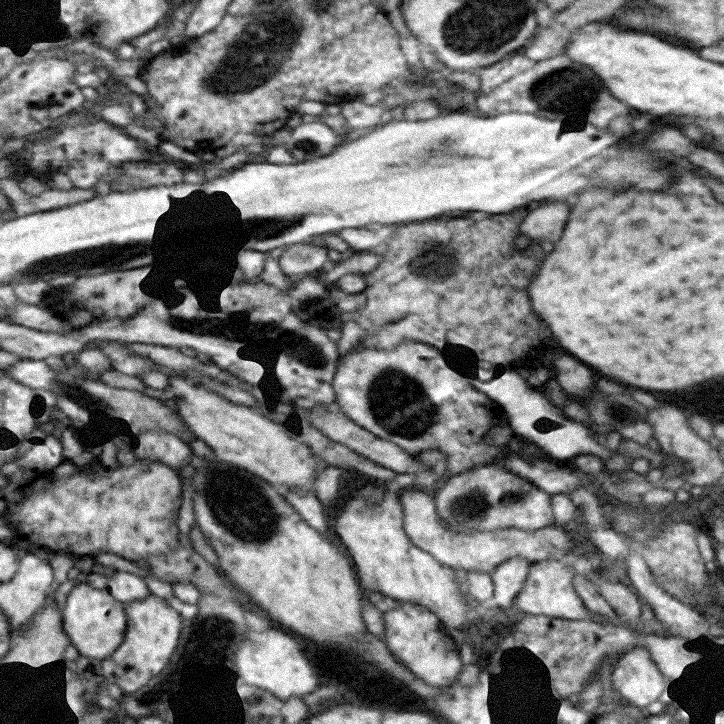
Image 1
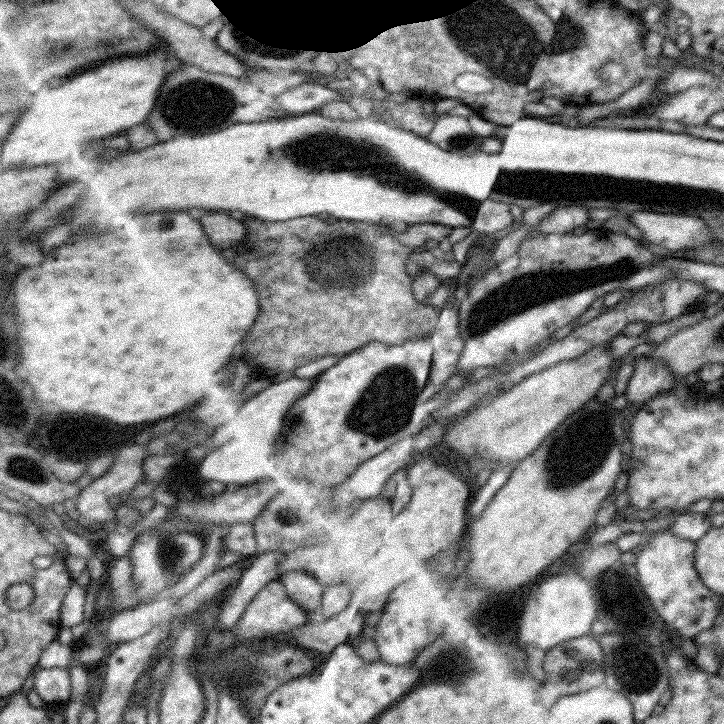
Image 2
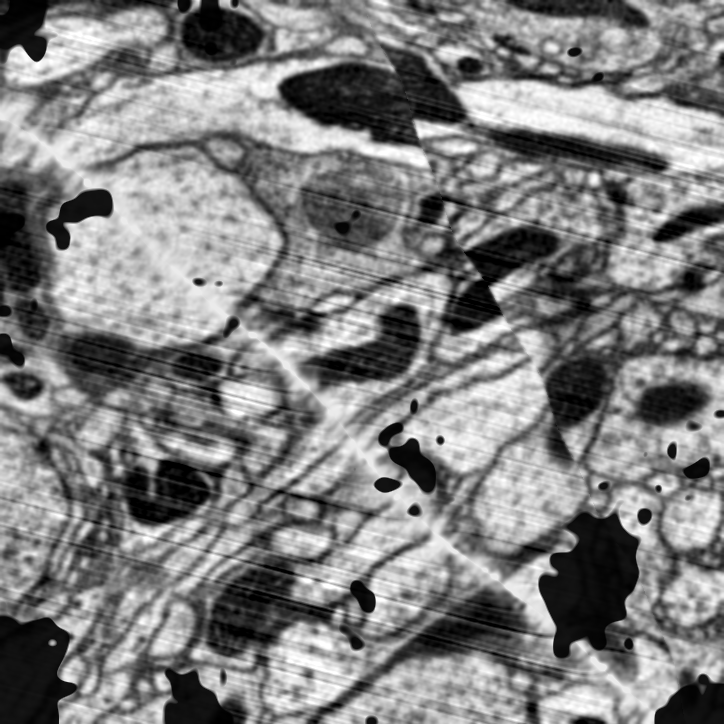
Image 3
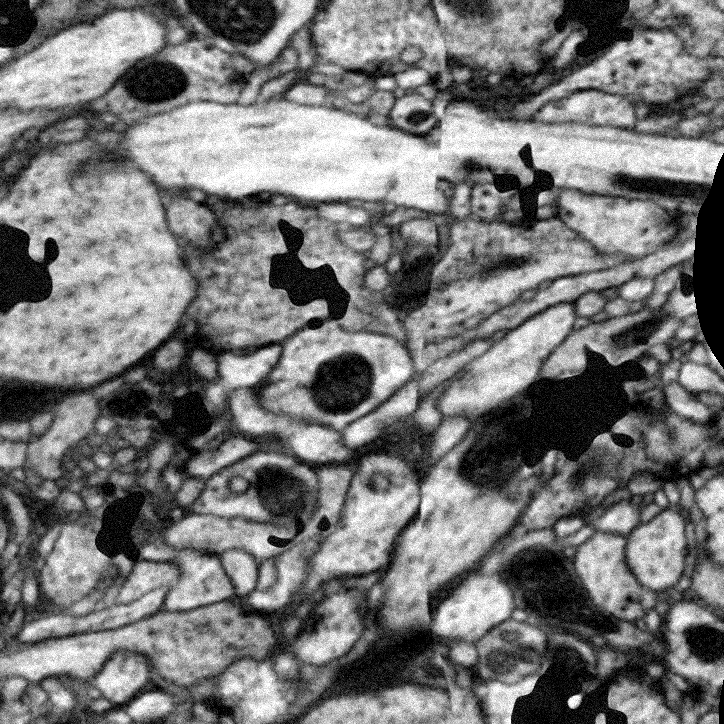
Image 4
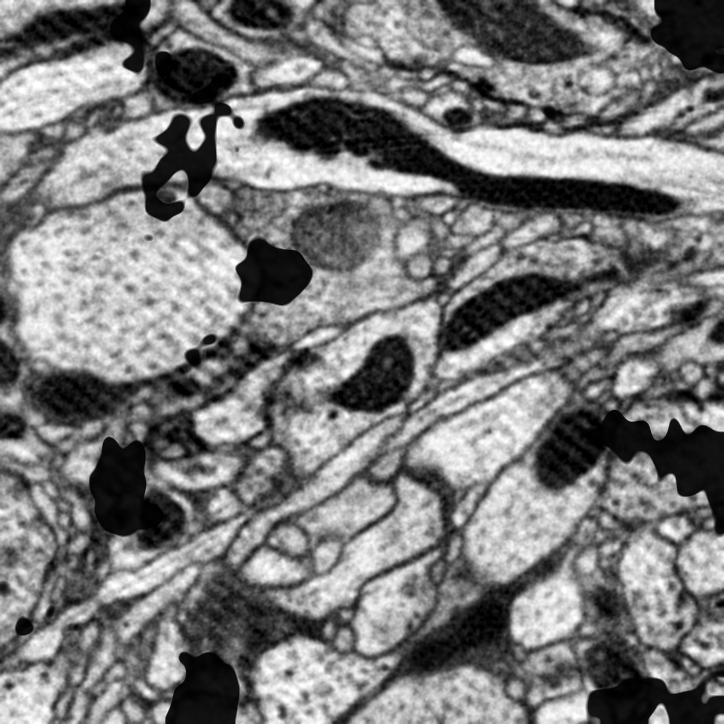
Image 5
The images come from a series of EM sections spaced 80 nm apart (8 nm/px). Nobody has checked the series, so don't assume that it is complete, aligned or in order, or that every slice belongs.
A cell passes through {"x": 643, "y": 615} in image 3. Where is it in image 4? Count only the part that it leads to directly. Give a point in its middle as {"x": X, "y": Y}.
{"x": 601, "y": 563}

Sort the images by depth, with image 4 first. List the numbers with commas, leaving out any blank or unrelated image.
4, 1, 2, 5, 3

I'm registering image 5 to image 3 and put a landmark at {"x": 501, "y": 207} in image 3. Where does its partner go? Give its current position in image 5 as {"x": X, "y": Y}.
{"x": 495, "y": 258}

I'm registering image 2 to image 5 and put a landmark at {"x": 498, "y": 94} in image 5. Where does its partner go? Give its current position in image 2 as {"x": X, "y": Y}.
{"x": 499, "y": 121}

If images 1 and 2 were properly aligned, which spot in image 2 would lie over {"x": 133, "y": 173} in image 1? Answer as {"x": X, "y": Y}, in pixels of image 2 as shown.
{"x": 651, "y": 117}

